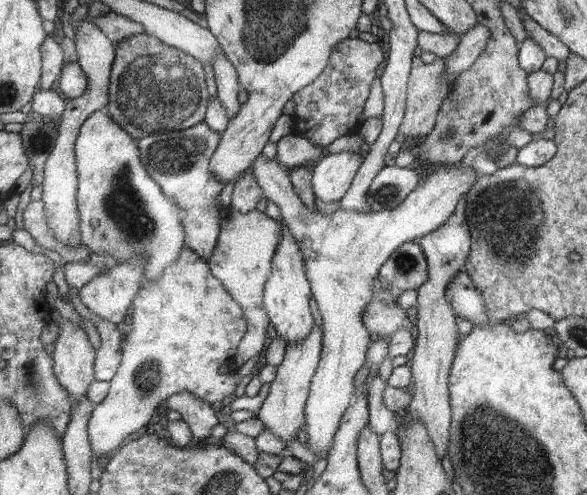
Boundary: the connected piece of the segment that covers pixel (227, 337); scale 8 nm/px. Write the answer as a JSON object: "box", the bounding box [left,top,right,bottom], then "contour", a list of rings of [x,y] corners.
{"box":[90,248,247,456],"contour":[[[189,248],[183,249],[179,260],[174,262],[161,278],[143,283],[142,289],[133,302],[132,330],[123,335],[121,361],[115,377],[111,379],[109,394],[95,408],[90,417],[90,444],[96,456],[111,456],[117,445],[123,443],[131,433],[145,427],[151,421],[151,415],[163,399],[173,393],[191,393],[203,401],[218,406],[227,396],[234,394],[239,384],[239,376],[222,375],[219,367],[231,362],[237,355],[238,345],[246,335],[247,321],[243,309],[234,301],[223,283],[211,274],[209,262],[195,254]]]}

